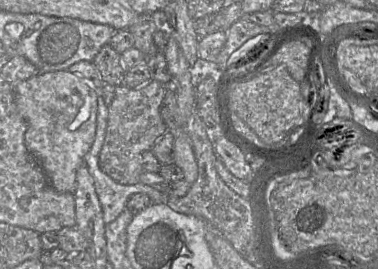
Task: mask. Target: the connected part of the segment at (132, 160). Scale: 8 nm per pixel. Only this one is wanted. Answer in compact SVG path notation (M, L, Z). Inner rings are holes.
M150 80L138 88L128 88L124 84L115 88L99 155L100 169L115 182L122 185L140 183L140 177L144 173L143 154L151 151L155 142L167 132L167 126L160 115L160 105L167 89L167 85L156 80Z

